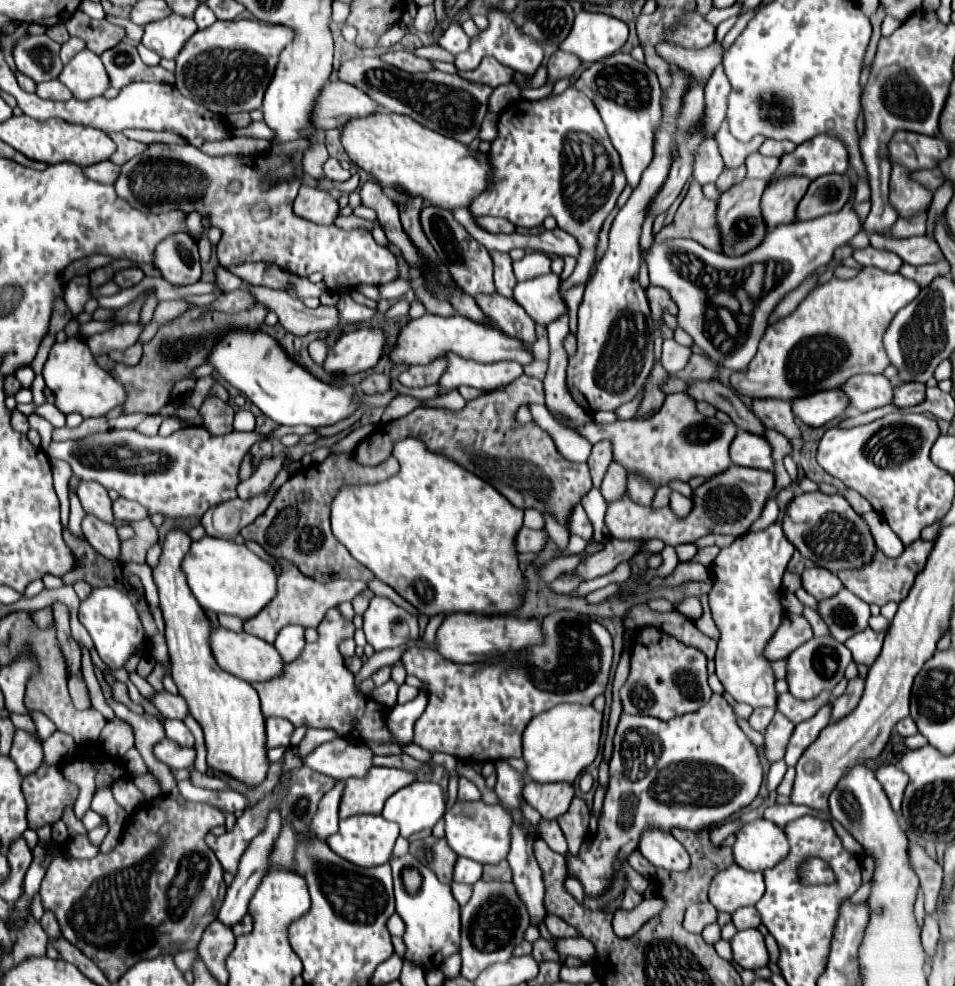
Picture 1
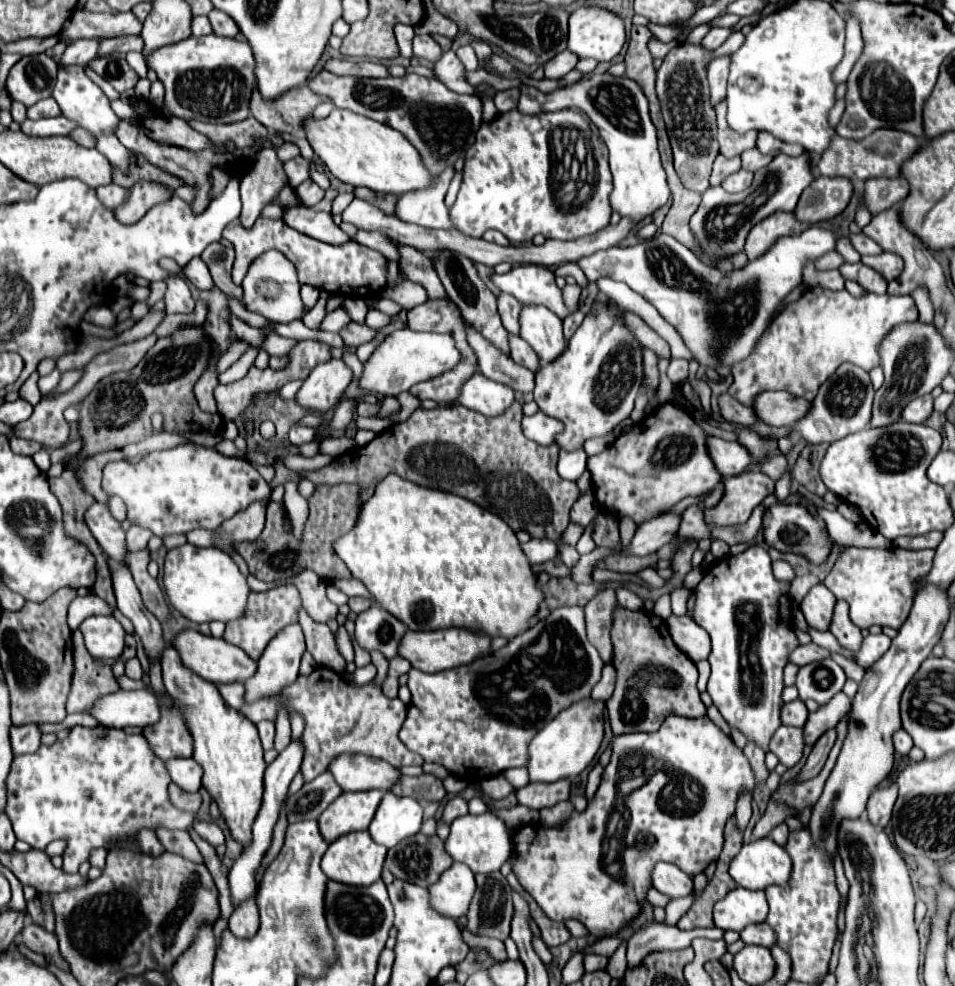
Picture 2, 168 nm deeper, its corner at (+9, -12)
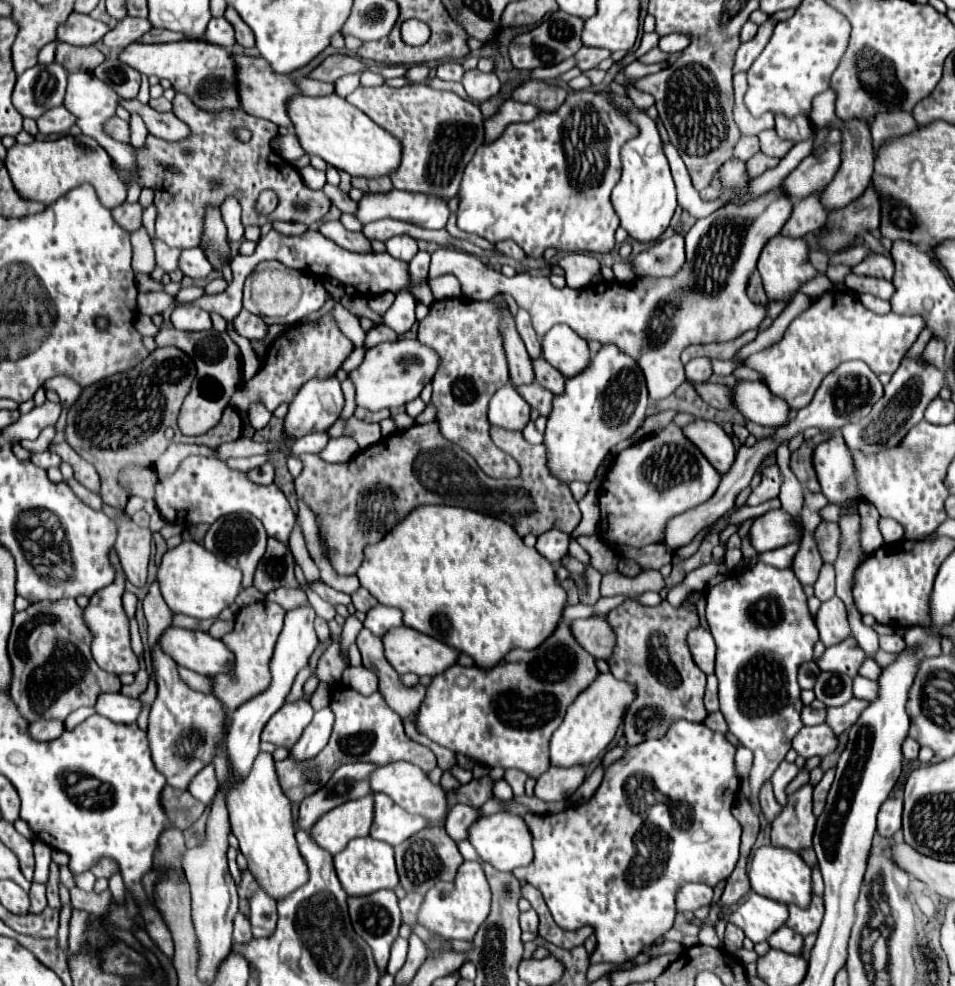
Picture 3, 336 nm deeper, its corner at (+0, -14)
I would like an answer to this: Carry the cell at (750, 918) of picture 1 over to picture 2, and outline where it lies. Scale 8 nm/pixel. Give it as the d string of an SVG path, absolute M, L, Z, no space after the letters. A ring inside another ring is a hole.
M751 924L745 930L741 930L741 940L745 944L759 944L759 946L767 946L773 948L777 944L777 936L773 932L773 928L769 924Z

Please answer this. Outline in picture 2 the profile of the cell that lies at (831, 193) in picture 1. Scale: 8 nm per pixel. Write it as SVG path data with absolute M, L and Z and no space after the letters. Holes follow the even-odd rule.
M815 178L799 198L795 216L801 222L815 224L841 214L853 196L853 184L847 178Z

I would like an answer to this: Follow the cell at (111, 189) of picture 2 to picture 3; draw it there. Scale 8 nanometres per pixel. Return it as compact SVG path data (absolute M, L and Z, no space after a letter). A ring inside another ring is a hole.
M124 202L122 206L112 208L112 216L124 230L134 232L142 224L142 206L140 206L140 202L132 202L132 204Z

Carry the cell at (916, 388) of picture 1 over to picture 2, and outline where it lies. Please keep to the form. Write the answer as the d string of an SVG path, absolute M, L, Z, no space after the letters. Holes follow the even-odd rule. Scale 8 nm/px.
M927 394L907 404L907 408L903 410L903 420L905 422L925 422L931 414L933 414L933 396Z

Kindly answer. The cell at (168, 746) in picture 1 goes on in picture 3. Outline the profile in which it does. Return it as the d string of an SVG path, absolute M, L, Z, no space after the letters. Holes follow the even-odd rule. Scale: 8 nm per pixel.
M212 764L204 766L204 768L196 774L196 778L192 778L192 782L188 784L188 792L190 792L196 800L200 800L200 802L204 802L204 804L210 804L210 802L212 802L212 798L214 798L216 792L218 792L218 782L216 782L216 776L214 776L214 766L212 766Z

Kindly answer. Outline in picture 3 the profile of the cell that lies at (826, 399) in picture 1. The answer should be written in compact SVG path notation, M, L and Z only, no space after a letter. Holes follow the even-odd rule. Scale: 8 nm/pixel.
M740 380L734 386L736 394L736 408L740 414L756 424L780 428L788 422L790 406L784 398L774 396L764 382L748 382Z

